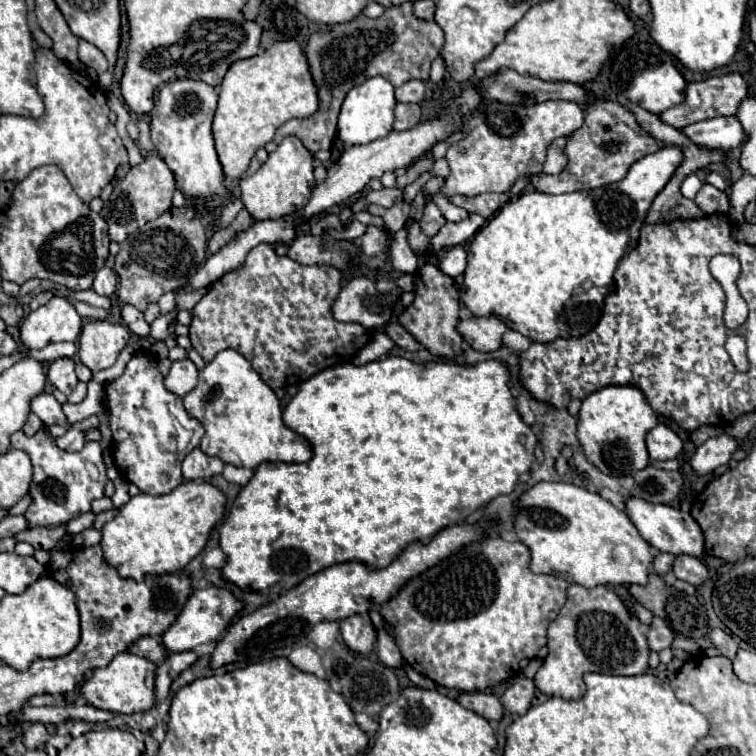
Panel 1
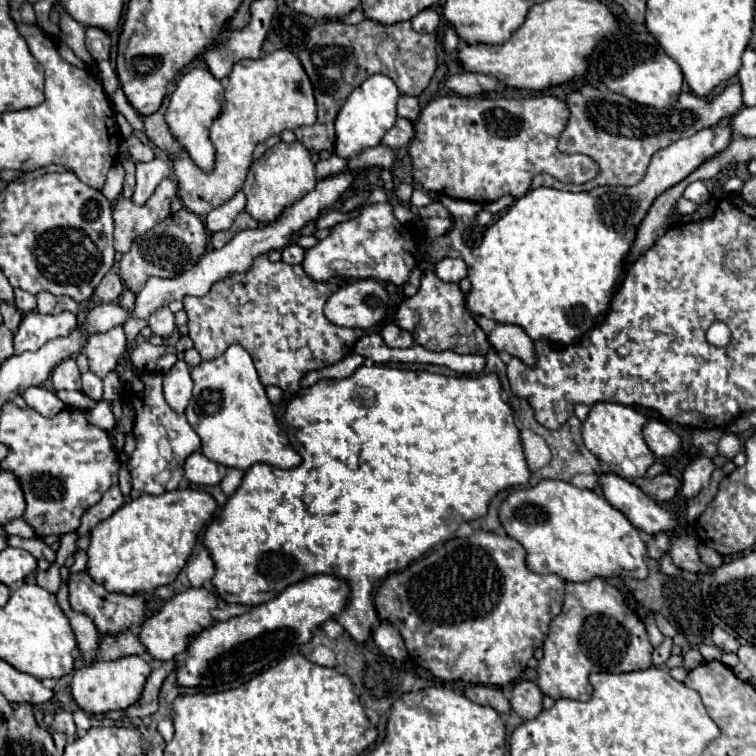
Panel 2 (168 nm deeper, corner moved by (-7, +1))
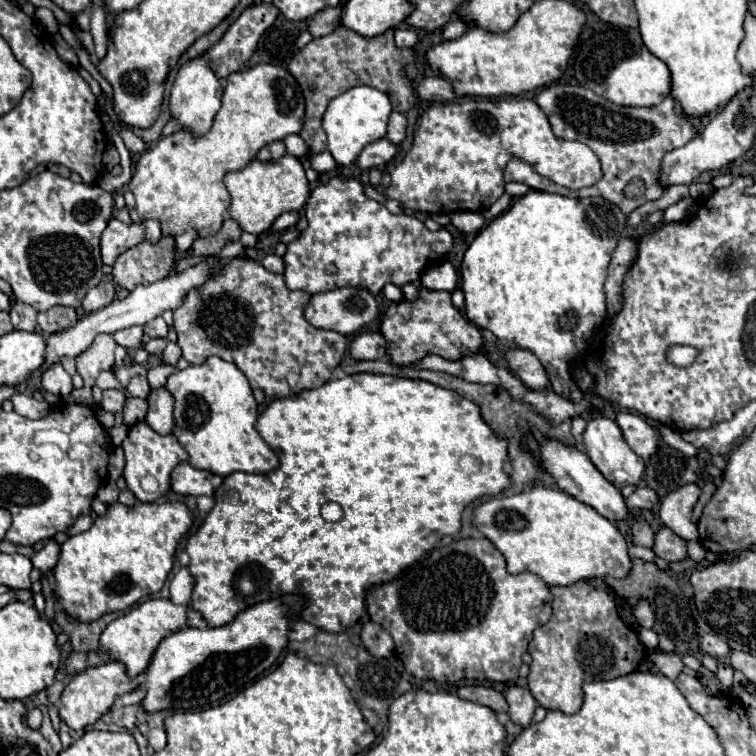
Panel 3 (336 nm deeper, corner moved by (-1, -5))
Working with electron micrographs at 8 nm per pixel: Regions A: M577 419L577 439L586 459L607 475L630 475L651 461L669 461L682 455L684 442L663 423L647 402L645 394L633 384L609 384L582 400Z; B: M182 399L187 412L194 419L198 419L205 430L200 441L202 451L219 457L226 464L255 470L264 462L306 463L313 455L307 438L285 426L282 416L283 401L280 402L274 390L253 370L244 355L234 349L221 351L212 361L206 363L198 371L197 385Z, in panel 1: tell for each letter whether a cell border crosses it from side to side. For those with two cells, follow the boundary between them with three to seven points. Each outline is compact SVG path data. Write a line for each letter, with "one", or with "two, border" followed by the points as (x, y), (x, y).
A: two, border (659, 423), (645, 435), (646, 451), (651, 460)
B: one

